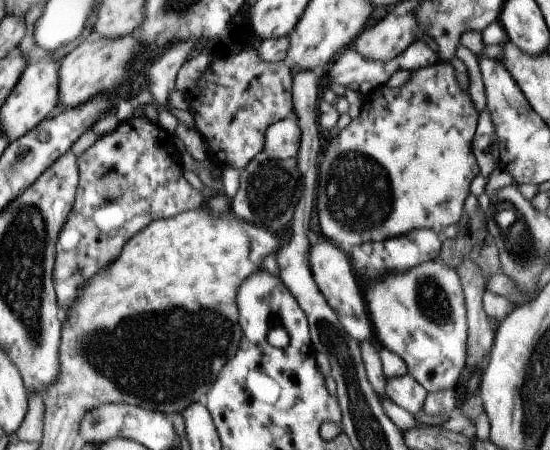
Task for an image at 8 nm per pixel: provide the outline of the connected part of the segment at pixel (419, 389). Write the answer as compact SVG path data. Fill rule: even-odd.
M407 373L385 378L384 394L396 405L414 415L423 407L425 389Z

